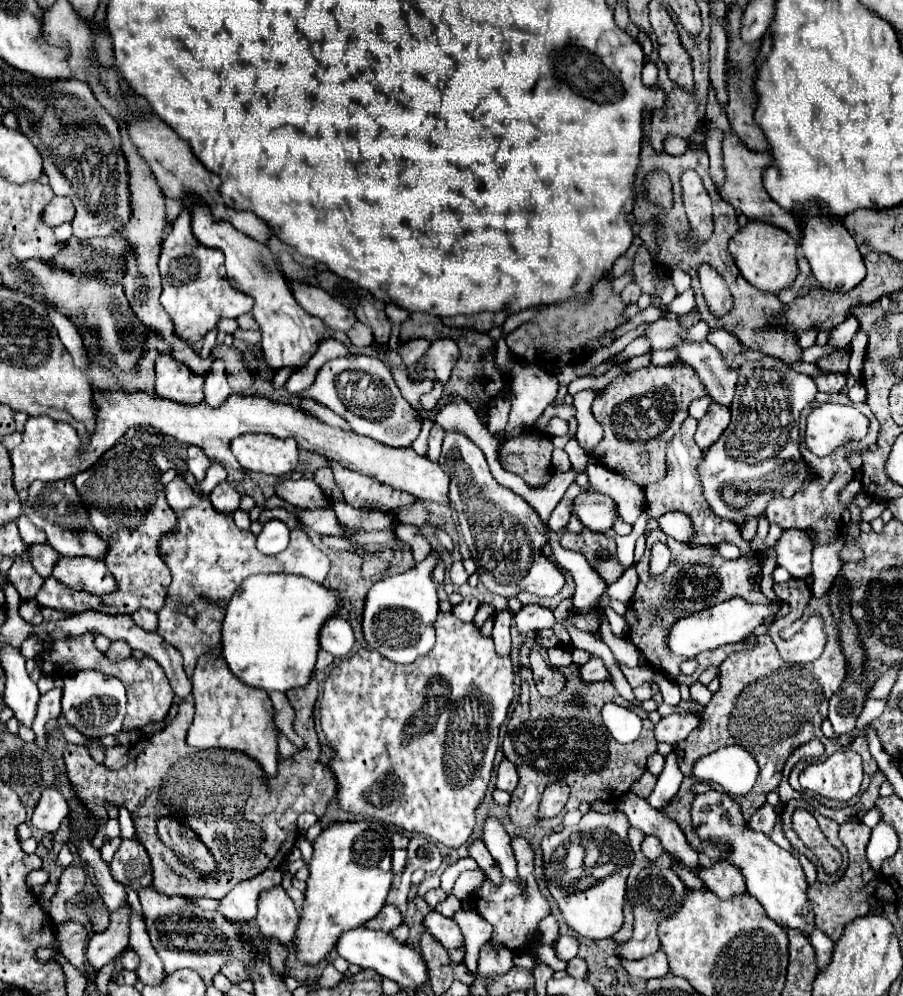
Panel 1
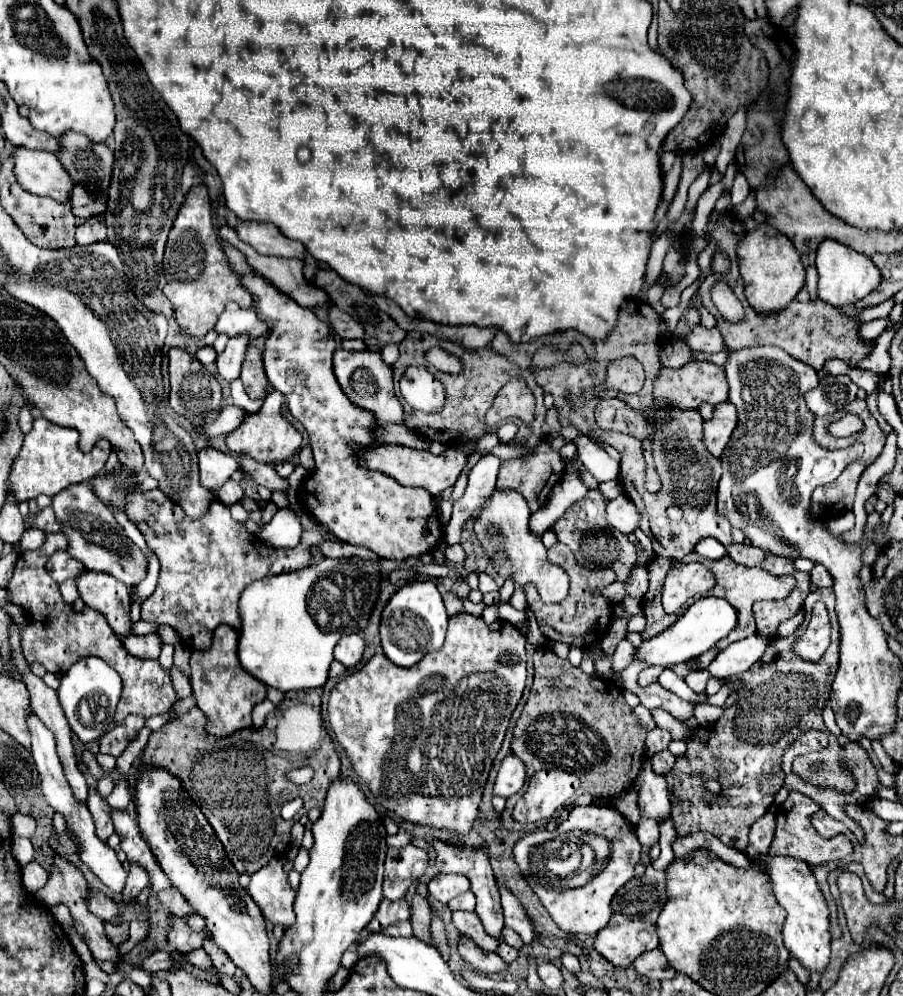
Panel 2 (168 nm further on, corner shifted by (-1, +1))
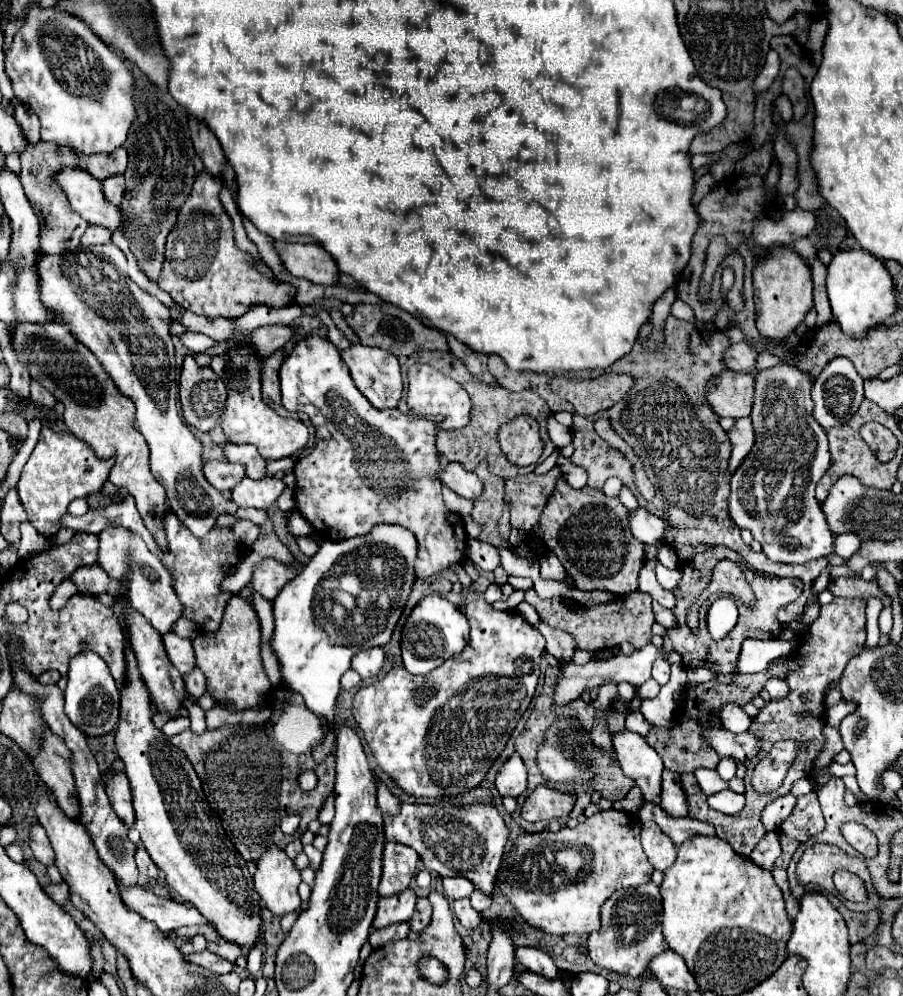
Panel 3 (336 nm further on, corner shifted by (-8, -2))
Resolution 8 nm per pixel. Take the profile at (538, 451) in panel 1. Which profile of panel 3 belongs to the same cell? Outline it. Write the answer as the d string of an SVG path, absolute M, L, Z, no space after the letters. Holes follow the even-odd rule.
M554 468L548 474L524 474L506 480L506 494L504 500L510 504L510 524L516 530L522 530L528 534L538 520L540 514L556 488L556 478L560 476L560 470Z

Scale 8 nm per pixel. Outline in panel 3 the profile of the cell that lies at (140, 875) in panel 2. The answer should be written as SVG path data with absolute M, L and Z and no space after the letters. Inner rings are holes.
M138 846L138 850L136 850L136 864L140 870L140 884L142 886L158 876L158 866L154 866L154 862L148 856L148 852L144 850L144 846Z

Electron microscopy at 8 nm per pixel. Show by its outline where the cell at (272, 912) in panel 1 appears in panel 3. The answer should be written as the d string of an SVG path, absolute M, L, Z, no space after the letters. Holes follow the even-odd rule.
M268 846L258 860L258 870L254 874L256 892L262 896L268 910L278 916L298 910L300 882L300 870L294 866L294 860L288 858L278 846Z

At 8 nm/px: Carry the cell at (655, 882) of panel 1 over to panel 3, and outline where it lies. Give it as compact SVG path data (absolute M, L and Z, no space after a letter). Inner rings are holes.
M654 882L618 890L602 906L600 930L588 934L588 946L590 946L588 956L596 966L608 972L640 978L648 970L648 962L652 962L654 956L666 950L666 942L660 930L660 914L662 914L662 898Z

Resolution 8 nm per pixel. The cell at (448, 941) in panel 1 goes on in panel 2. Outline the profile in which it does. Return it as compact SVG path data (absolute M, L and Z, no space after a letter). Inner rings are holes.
M461 935L457 941L457 951L459 955L471 965L471 969L481 971L481 973L501 973L507 965L497 953L487 953L481 947L473 943L467 935Z

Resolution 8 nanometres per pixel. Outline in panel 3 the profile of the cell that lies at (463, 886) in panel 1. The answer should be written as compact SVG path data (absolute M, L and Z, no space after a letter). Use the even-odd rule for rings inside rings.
M452 876L452 878L444 878L444 894L448 896L448 900L458 900L458 898L468 898L474 892L474 886L468 878L464 876Z

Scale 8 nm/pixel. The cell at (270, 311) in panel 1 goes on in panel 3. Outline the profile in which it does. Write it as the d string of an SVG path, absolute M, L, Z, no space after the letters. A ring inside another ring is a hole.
M312 334L308 336L306 340L298 342L292 350L292 354L284 360L282 364L282 370L280 370L280 384L282 384L282 406L290 412L304 412L308 414L312 426L326 426L332 434L330 440L318 440L314 438L312 442L312 452L308 456L302 456L296 466L294 466L294 476L296 476L296 508L298 512L310 522L312 528L316 528L314 532L320 534L322 538L326 540L346 540L346 538L352 538L352 536L362 536L362 534L368 534L372 526L376 524L400 524L408 530L414 532L416 540L418 540L418 558L416 558L416 576L422 578L422 580L428 580L436 574L440 574L442 570L450 568L452 564L460 564L466 560L466 546L468 546L468 536L466 536L466 530L464 530L464 522L462 522L462 516L456 514L456 512L450 512L442 500L442 488L440 488L440 480L438 480L438 470L440 470L440 462L438 462L438 450L436 450L436 434L438 430L446 430L450 426L442 424L442 422L432 422L432 420L426 420L426 418L420 418L420 416L412 416L412 414L404 414L400 412L398 408L392 408L392 410L376 410L372 404L368 404L368 400L364 398L364 394L354 386L352 378L350 378L350 372L348 368L344 366L342 358L340 358L340 352L338 348L328 342L328 340L322 340L320 336Z

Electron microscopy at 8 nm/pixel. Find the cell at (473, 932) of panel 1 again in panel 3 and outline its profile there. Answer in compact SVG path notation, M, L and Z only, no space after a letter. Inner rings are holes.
M518 948L516 950L516 960L530 972L542 974L546 978L556 978L558 976L558 968L554 964L554 960L536 948Z

